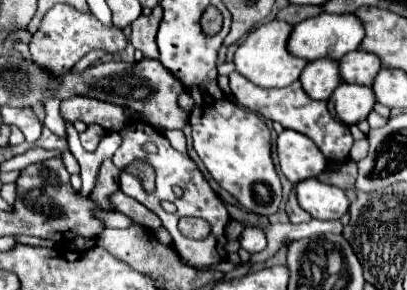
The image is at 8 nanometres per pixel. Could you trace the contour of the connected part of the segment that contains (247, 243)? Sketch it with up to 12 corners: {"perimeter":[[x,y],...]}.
{"perimeter":[[245,229],[239,241],[249,253],[259,253],[267,245],[263,231]]}

